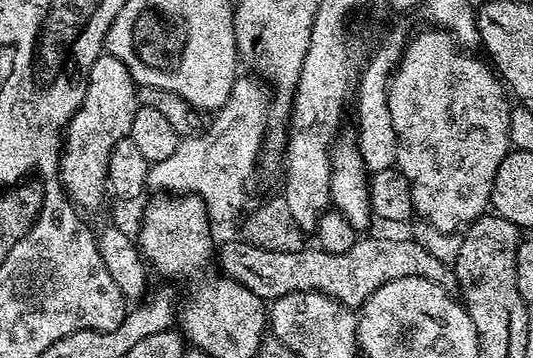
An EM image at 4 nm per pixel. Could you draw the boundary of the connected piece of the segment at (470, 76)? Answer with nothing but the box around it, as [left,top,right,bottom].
[387,31,513,234]

